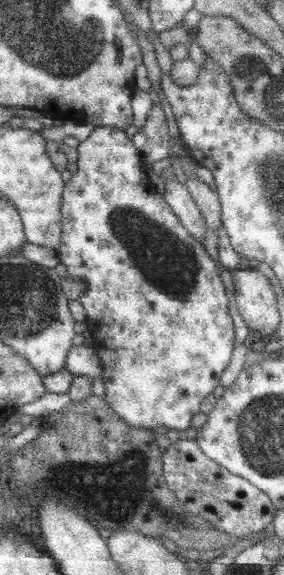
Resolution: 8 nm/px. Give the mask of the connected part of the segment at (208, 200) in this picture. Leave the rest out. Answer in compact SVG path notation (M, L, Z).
M192 175L187 185L192 190L196 202L202 208L208 227L219 233L220 227L224 225L223 204L220 193L212 190L212 186L200 180L198 175Z

